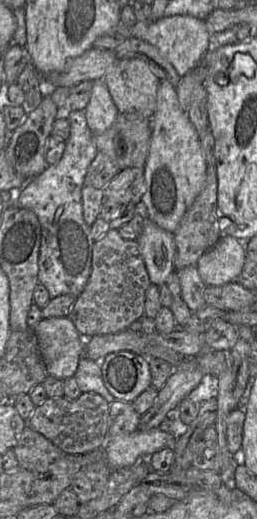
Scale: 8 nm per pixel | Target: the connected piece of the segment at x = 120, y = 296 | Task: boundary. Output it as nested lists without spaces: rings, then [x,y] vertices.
[[[110,228],[93,245],[89,280],[76,298],[68,319],[83,339],[127,330],[144,315],[145,294],[150,284],[137,240],[124,240],[118,230]]]

